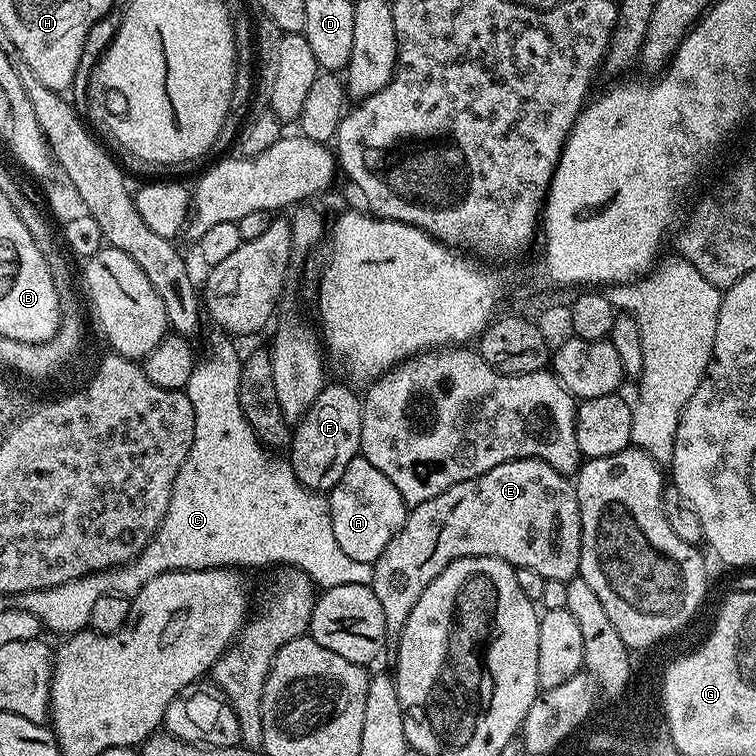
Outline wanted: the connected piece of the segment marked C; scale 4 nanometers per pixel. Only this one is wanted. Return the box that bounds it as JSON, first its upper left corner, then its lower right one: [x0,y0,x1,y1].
[23,356,372,638]

